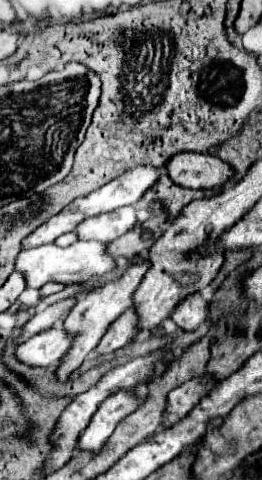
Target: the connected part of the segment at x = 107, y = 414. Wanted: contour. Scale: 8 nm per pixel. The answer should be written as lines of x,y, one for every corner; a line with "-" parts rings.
121,390
121,394
111,394
105,402
101,402
99,410
93,414
87,430
79,438
81,450
99,450
107,438
113,434
115,426
133,414
133,410
139,406
139,392
133,390

